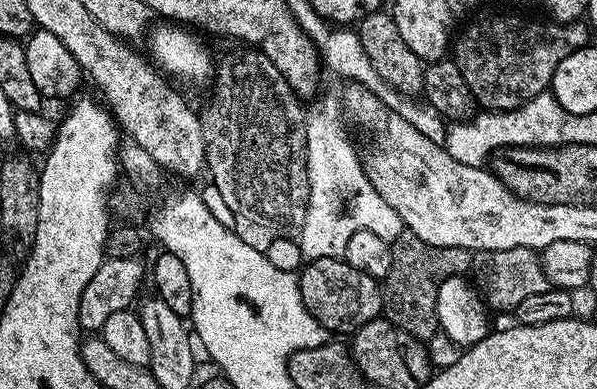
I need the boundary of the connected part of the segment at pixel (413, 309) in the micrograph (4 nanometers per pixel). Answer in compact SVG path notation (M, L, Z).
M408 231L394 234L390 247L389 275L381 281L382 316L410 337L424 343L430 342L430 337L440 330L435 311L438 288L450 277L464 276L471 268L473 253L461 247L430 246Z

